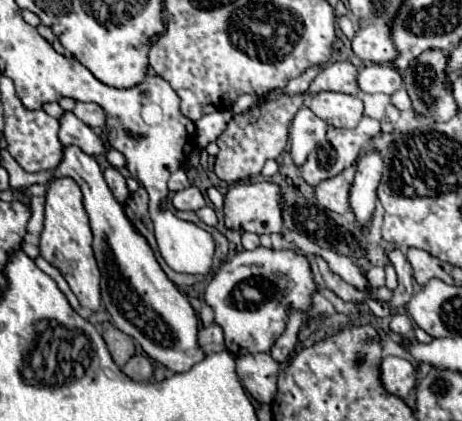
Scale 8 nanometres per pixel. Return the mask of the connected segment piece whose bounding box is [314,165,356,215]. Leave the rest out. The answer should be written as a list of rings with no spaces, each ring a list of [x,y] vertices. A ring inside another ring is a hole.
[[[356,165],[344,169],[342,173],[338,173],[336,177],[330,177],[326,181],[320,181],[316,187],[314,187],[314,197],[316,201],[334,211],[334,213],[348,213],[350,207],[348,207],[348,189],[352,185],[352,179],[354,179],[354,173],[356,173]]]

